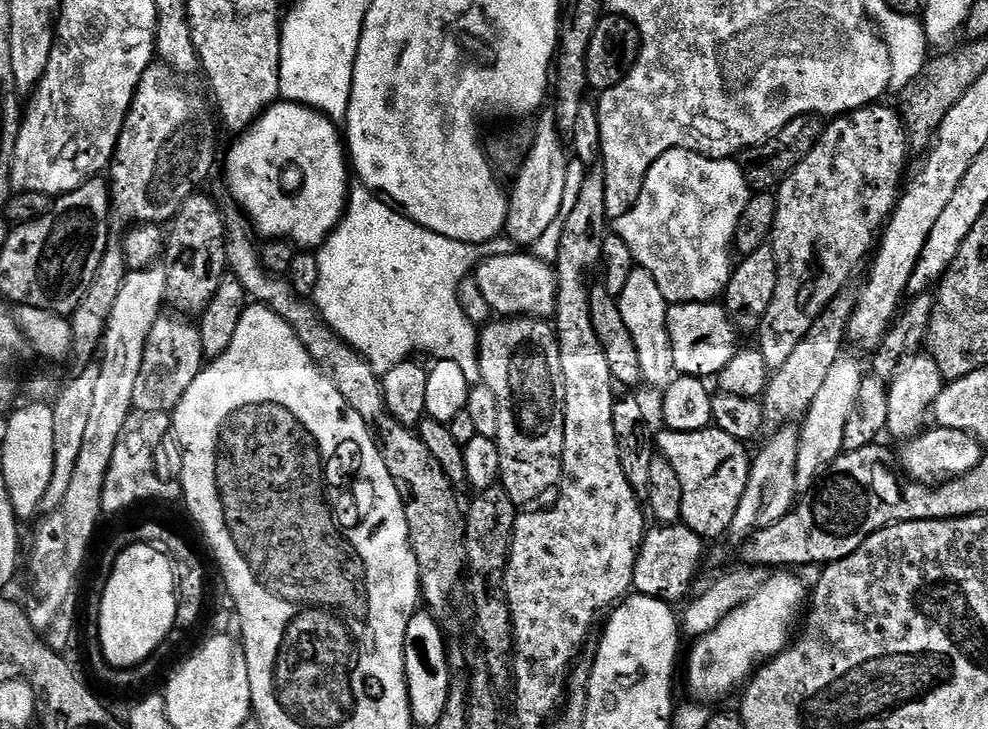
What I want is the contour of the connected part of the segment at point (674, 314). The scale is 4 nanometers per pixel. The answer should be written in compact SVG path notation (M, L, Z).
M686 302L674 304L668 309L668 333L676 370L682 376L701 378L719 377L738 347L738 333L732 326L728 310L720 302Z

